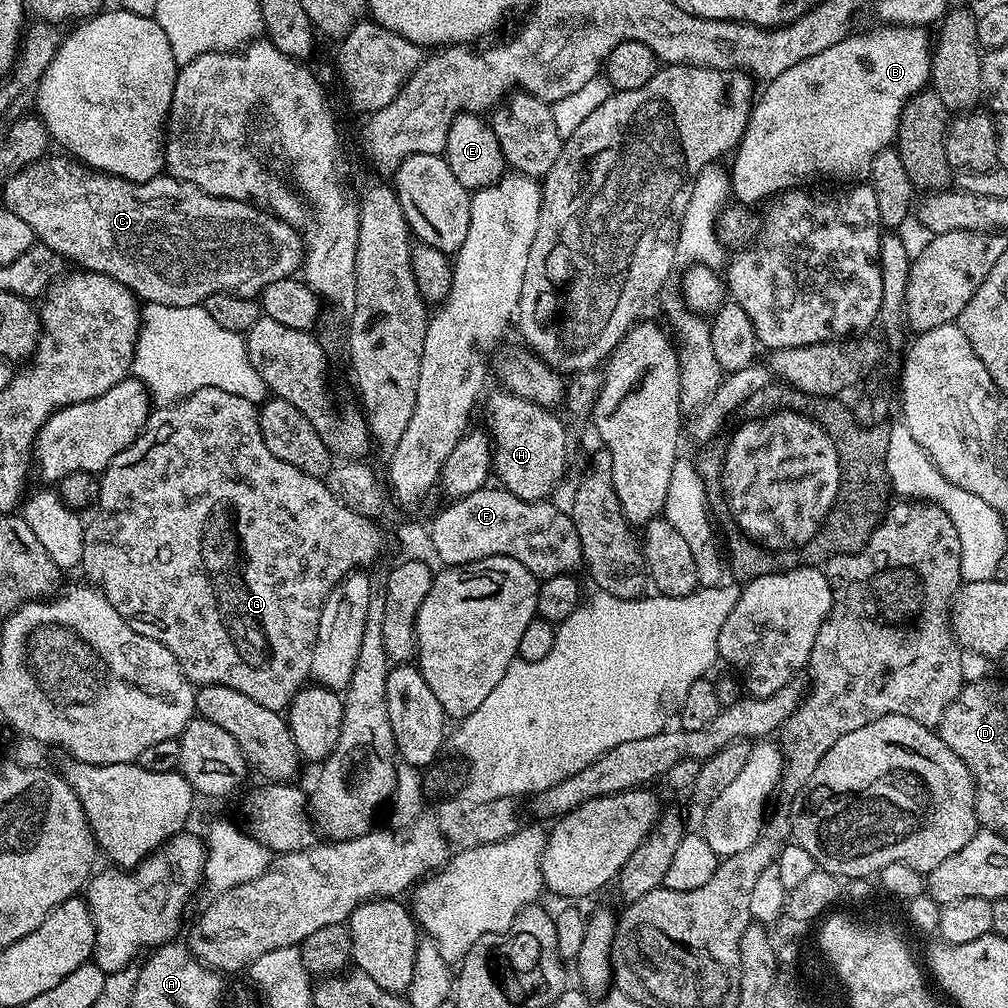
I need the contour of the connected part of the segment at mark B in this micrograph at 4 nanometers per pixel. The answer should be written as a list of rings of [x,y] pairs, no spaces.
[[[888,26],[880,31],[884,32],[868,32],[865,36],[849,34],[842,42],[830,46],[830,50],[822,50],[822,54],[814,54],[814,58],[806,58],[806,62],[798,62],[798,66],[790,66],[790,70],[778,74],[778,78],[767,81],[763,85],[764,93],[761,96],[759,93],[755,97],[752,113],[748,116],[746,122],[744,136],[731,157],[731,160],[733,160],[732,168],[730,167],[730,192],[735,199],[736,196],[740,199],[737,201],[741,205],[753,206],[752,204],[758,203],[763,196],[768,196],[767,198],[775,197],[781,190],[791,189],[795,185],[792,184],[795,180],[804,180],[807,176],[833,176],[836,180],[844,180],[840,182],[855,181],[865,175],[872,158],[895,141],[896,131],[900,125],[900,115],[906,106],[906,102],[914,94],[925,91],[926,85],[929,83],[932,75],[933,41],[930,39],[930,32],[927,27],[901,28],[899,26]]]

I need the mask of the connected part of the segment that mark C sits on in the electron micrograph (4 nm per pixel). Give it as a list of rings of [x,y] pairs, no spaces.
[[[49,155],[43,160],[37,160],[35,164],[28,165],[27,168],[21,168],[13,171],[8,179],[3,181],[4,200],[3,207],[9,208],[30,230],[34,230],[37,241],[45,244],[50,250],[54,250],[68,262],[73,260],[73,265],[89,272],[101,272],[126,286],[141,301],[149,304],[165,304],[166,306],[194,306],[195,304],[203,305],[210,294],[219,292],[232,292],[235,296],[259,297],[260,291],[270,282],[287,280],[295,277],[301,271],[302,261],[304,258],[304,241],[299,232],[292,228],[279,216],[273,216],[271,212],[257,206],[255,203],[247,200],[227,200],[218,196],[206,194],[198,186],[187,184],[174,177],[161,174],[147,180],[145,184],[136,184],[133,180],[124,180],[121,176],[109,176],[107,172],[97,172],[89,170],[85,165],[69,158],[67,155],[60,156]]]

